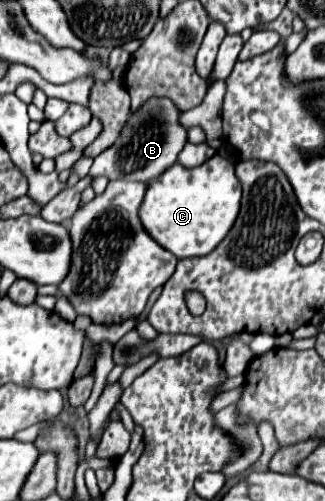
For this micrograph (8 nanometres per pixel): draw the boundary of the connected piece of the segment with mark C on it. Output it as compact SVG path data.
M215 153L199 167L185 169L181 163L173 163L157 179L147 183L143 203L139 207L139 219L143 229L177 259L201 257L211 253L233 227L241 201L241 183L235 177L235 165Z

